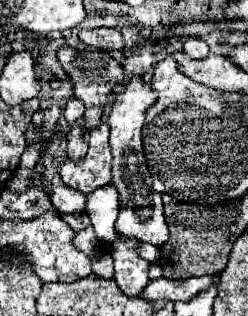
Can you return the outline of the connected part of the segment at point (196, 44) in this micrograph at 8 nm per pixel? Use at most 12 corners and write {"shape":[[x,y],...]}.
{"shape":[[186,38],[182,50],[190,58],[206,58],[208,44],[202,38]]}

